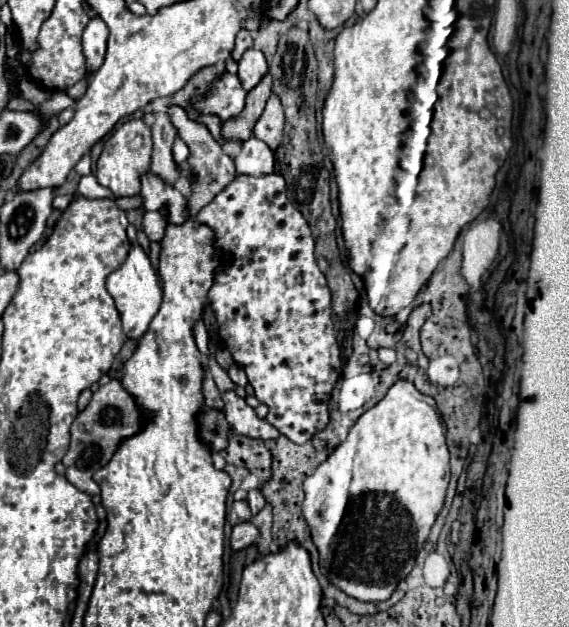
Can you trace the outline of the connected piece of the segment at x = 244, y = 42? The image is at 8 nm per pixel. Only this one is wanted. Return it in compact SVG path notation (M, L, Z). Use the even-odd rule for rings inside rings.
M240 30L240 32L238 32L238 40L236 40L236 48L234 48L234 52L232 52L232 58L234 58L234 60L240 60L240 56L242 56L248 48L252 48L252 36L250 36L248 30Z

